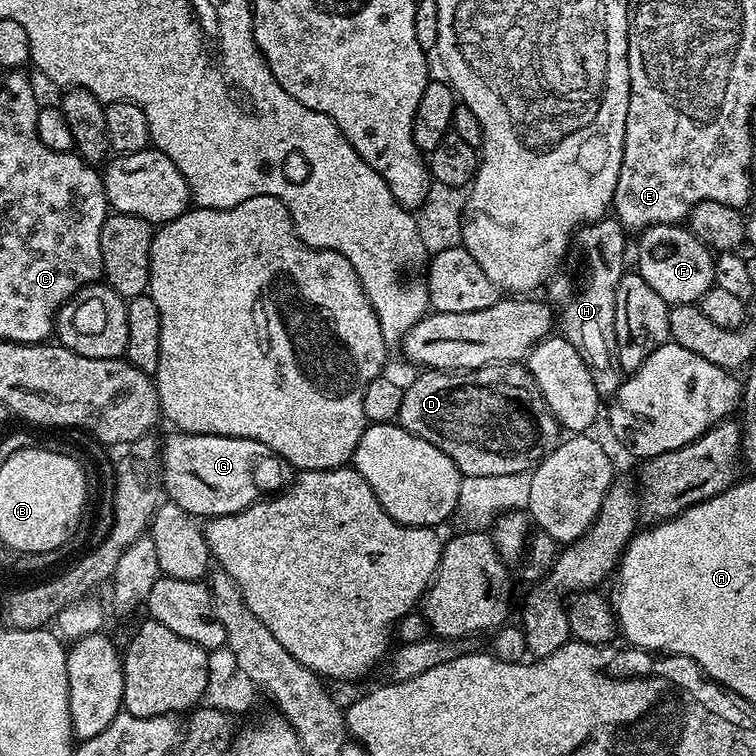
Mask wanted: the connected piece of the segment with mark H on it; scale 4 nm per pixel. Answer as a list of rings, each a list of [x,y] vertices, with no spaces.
[[[615,218],[593,220],[577,228],[567,256],[546,284],[546,300],[555,311],[559,335],[582,354],[582,362],[586,362],[586,370],[590,370],[594,381],[594,390],[598,390],[601,398],[615,397],[626,375],[622,362],[618,362],[618,338],[614,334],[616,291],[626,271],[624,236],[626,230]]]

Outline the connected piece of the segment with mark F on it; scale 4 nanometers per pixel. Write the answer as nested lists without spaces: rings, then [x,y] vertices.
[[[655,224],[639,233],[635,271],[669,306],[696,304],[715,285],[716,256],[687,227],[680,224]]]

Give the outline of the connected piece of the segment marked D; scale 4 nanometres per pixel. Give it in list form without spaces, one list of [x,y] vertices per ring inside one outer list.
[[[523,363],[490,364],[468,371],[424,370],[420,373],[422,373],[421,376],[412,385],[407,385],[404,388],[404,397],[402,398],[402,408],[398,417],[398,423],[400,427],[405,428],[410,434],[414,434],[418,438],[426,438],[426,442],[431,442],[433,446],[438,446],[438,450],[442,450],[442,454],[446,454],[446,458],[450,458],[450,462],[454,462],[454,466],[458,466],[461,477],[497,476],[498,474],[518,474],[519,472],[531,473],[532,469],[541,460],[544,460],[553,452],[556,445],[562,439],[560,424],[554,418],[552,411],[546,406],[546,402],[538,390],[534,378],[528,373],[528,369]]]

